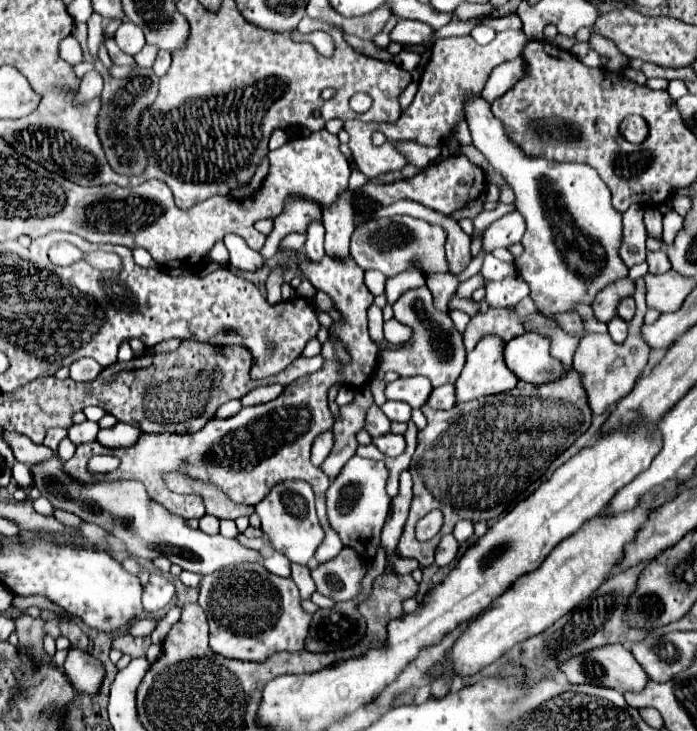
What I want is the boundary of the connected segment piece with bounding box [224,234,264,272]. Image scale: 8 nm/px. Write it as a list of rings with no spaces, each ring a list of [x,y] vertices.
[[[236,234],[226,236],[224,244],[230,252],[230,266],[234,266],[238,270],[248,270],[248,272],[254,272],[262,266],[264,258],[256,250],[248,248],[248,244],[240,236],[236,236]]]

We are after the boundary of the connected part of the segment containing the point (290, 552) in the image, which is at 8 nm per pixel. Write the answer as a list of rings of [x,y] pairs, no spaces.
[[[286,480],[282,484],[276,484],[272,492],[254,506],[256,514],[262,520],[262,532],[270,538],[272,548],[282,552],[288,560],[294,564],[306,566],[312,558],[316,548],[324,540],[324,530],[318,522],[316,508],[314,508],[314,492],[312,488],[302,480]]]

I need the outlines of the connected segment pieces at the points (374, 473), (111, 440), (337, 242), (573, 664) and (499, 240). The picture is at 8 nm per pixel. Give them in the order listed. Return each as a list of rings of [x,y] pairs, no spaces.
[[[354,454],[344,464],[344,468],[340,470],[340,474],[326,492],[330,528],[340,536],[346,548],[356,550],[364,558],[374,558],[380,546],[380,530],[384,526],[392,502],[392,498],[388,498],[388,494],[384,492],[386,482],[388,482],[388,470],[384,462],[368,460]]]
[[[118,422],[116,426],[106,428],[106,430],[100,428],[96,440],[104,444],[106,448],[124,448],[124,446],[132,446],[138,440],[138,436],[140,436],[140,428]]]
[[[350,190],[344,192],[344,196],[340,196],[340,202],[332,210],[324,210],[324,228],[326,228],[326,254],[334,260],[346,260],[350,236],[356,228],[350,204]]]
[[[606,644],[606,648],[596,648],[594,652],[572,656],[572,660],[564,660],[564,664],[560,664],[560,670],[566,674],[568,682],[572,684],[608,686],[608,688],[620,688],[624,692],[626,690],[640,692],[648,682],[648,674],[644,674],[642,666],[622,644]]]
[[[514,210],[486,228],[482,236],[482,250],[488,254],[494,248],[510,248],[512,244],[522,240],[524,230],[526,230],[524,216],[520,216],[520,212]]]

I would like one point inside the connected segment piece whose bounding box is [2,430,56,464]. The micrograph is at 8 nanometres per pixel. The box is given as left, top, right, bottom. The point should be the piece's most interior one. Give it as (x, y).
(24, 451)

